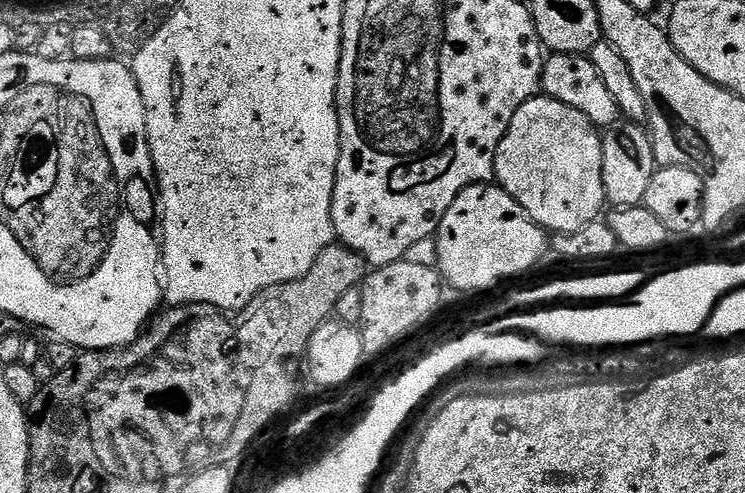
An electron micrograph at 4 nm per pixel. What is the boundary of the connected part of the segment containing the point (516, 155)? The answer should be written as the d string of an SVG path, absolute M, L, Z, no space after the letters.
M537 94L531 100L527 100L522 106L518 106L518 114L514 114L514 118L511 120L510 126L498 146L498 150L496 151L495 183L506 189L510 194L510 198L514 198L514 202L518 202L518 206L522 206L522 210L526 210L529 218L549 233L567 234L569 232L577 232L585 228L587 224L597 223L601 219L600 211L606 208L604 187L602 186L603 145L604 141L602 139L601 129L597 128L595 124L592 124L590 118L586 118L586 114L578 114L578 110L574 110L574 106L566 106L566 102L558 102L543 94Z

